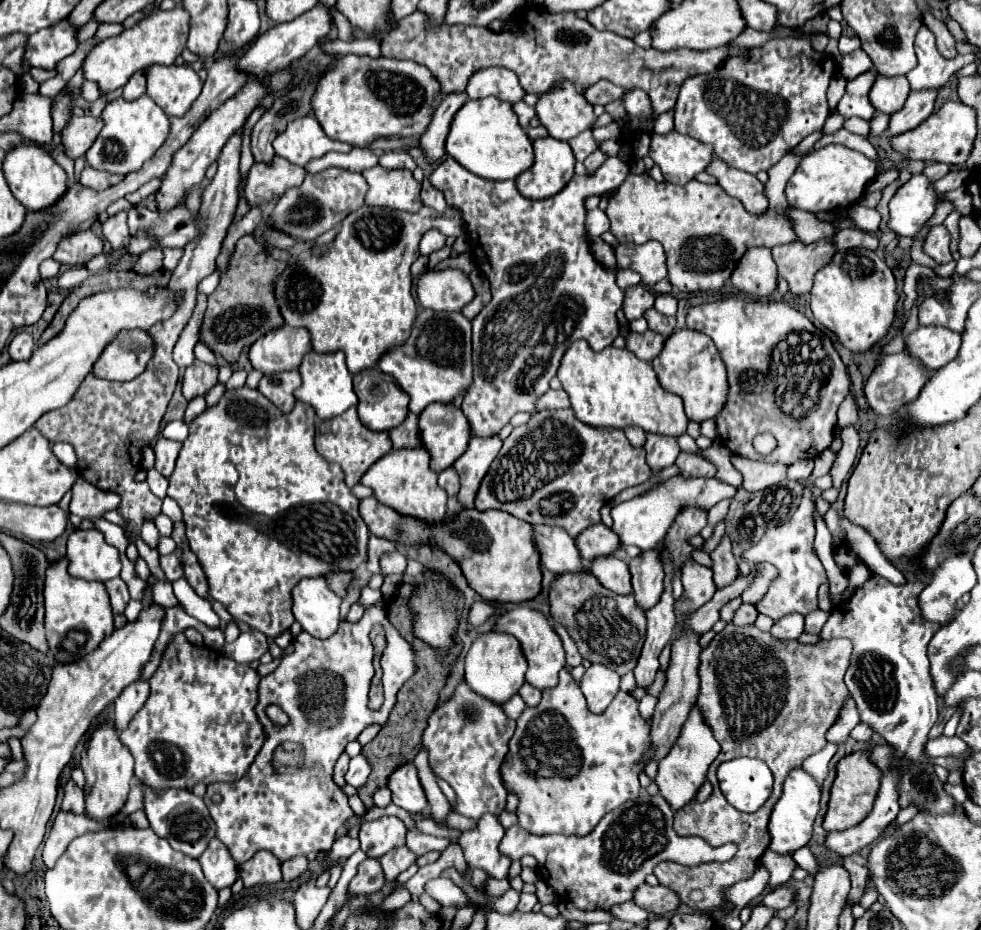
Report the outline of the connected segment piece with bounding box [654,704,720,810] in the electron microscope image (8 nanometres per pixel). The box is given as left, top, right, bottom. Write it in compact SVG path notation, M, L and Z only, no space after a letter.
M694 704L690 714L688 714L688 720L680 728L676 744L672 746L668 756L664 760L660 760L658 774L656 774L656 780L654 780L658 784L658 788L660 788L660 794L672 804L674 810L682 808L684 804L688 804L694 798L694 794L698 792L698 788L706 780L708 766L714 762L714 758L718 754L720 754L720 744L714 740L712 730L704 720L704 714Z

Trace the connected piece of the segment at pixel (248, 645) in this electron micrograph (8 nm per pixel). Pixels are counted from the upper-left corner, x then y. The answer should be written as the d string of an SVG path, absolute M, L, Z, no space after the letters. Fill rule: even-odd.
M258 630L242 632L242 634L240 634L240 640L224 646L226 656L232 656L232 658L238 660L238 662L258 660L266 650L268 650L266 636L264 636L262 632L258 632Z

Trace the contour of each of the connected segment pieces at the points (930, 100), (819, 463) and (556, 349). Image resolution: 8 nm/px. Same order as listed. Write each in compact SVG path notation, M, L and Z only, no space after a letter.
M910 92L904 108L890 116L890 124L886 130L888 136L890 138L900 136L922 124L932 114L934 100L936 100L936 92Z
M827 448L827 450L824 450L821 454L814 458L815 467L812 472L812 476L818 478L820 476L828 474L834 460L834 453L829 448Z
M616 156L609 157L596 174L578 175L554 196L544 200L528 200L518 190L514 180L486 180L466 168L454 158L446 158L430 176L430 182L446 198L448 206L462 212L468 228L468 244L478 268L488 276L492 300L472 320L472 366L474 378L464 392L462 410L470 422L472 434L492 436L516 412L532 412L534 400L548 390L548 382L556 376L564 352L576 340L590 342L592 350L602 350L618 336L616 312L622 308L624 292L616 284L616 272L602 266L590 252L584 228L584 200L592 194L604 194L617 189L628 176L628 166Z

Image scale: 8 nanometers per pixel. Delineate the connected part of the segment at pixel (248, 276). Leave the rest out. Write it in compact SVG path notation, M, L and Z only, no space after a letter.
M242 236L236 242L236 250L230 256L226 272L220 276L216 292L208 296L208 308L200 326L200 342L206 344L216 356L222 356L226 364L232 364L242 350L250 348L264 332L284 326L280 312L276 312L276 300L272 296L272 280L282 272L284 262L274 260L252 236Z

